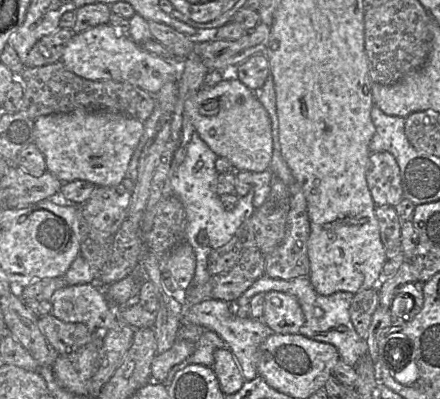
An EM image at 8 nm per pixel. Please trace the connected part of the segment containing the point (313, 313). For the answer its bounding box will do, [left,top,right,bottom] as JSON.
[237,275,367,368]

